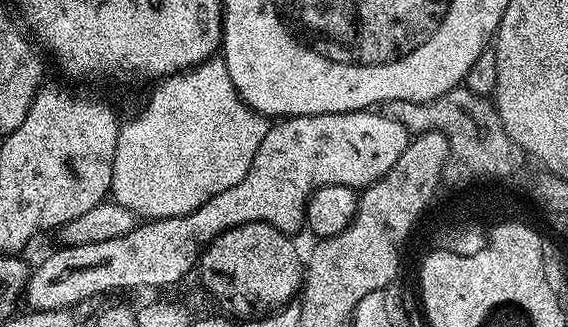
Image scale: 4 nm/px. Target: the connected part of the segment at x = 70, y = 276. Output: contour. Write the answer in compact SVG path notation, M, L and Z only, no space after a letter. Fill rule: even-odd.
M382 110L337 112L336 114L316 114L315 116L291 116L279 119L277 122L271 123L268 134L264 134L264 142L260 142L260 150L256 150L256 158L252 158L252 166L248 166L248 174L244 174L244 178L240 182L236 182L236 186L228 186L228 190L220 190L220 194L208 198L208 202L204 202L204 206L200 206L183 216L160 218L159 220L147 219L145 222L139 223L138 227L133 228L128 234L124 234L124 238L112 238L109 242L88 242L84 246L61 246L62 248L56 249L51 256L44 257L39 262L38 268L36 264L36 267L31 271L30 281L26 283L25 307L33 311L60 310L61 308L73 309L75 307L74 304L80 304L92 296L100 295L101 292L116 292L120 288L166 288L169 284L178 284L189 272L191 275L195 271L196 253L199 249L211 244L217 236L224 234L224 230L232 230L236 226L247 224L248 222L264 222L268 226L276 226L276 230L287 234L303 231L306 223L306 204L316 190L320 190L324 186L348 186L355 190L367 188L372 182L384 178L384 174L388 174L388 170L392 170L392 166L396 166L396 158L400 158L400 154L404 154L404 150L410 145L411 139L412 133L403 124L396 122Z

